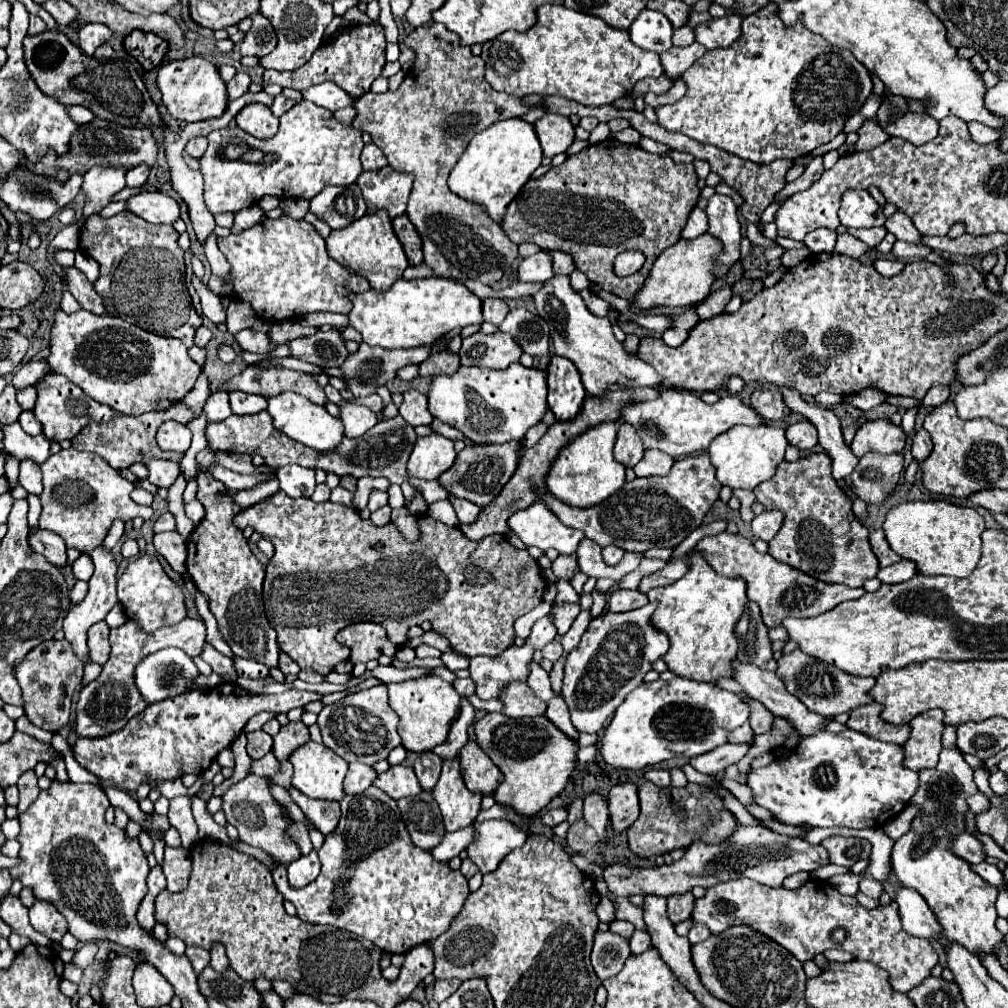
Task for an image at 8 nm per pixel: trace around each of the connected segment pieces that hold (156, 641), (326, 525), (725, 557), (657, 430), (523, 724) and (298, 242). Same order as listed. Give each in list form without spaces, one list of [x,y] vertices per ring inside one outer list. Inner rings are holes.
[[[184,619],[172,627],[162,627],[154,633],[146,633],[140,629],[140,625],[136,621],[126,621],[124,625],[110,629],[110,659],[106,661],[106,665],[102,667],[102,673],[88,685],[82,687],[80,691],[80,699],[76,705],[76,725],[74,725],[74,733],[78,737],[106,737],[110,733],[120,731],[134,715],[138,715],[140,711],[144,711],[148,707],[148,703],[142,699],[142,695],[136,689],[134,683],[134,669],[136,665],[148,657],[154,651],[160,651],[164,647],[188,647],[188,655],[200,655],[202,647],[206,645],[206,627],[204,621],[200,619]]]
[[[278,491],[274,497],[268,497],[266,501],[260,501],[258,505],[252,505],[248,509],[244,509],[242,513],[238,513],[234,517],[234,523],[238,527],[254,527],[254,531],[258,531],[262,537],[270,539],[274,543],[274,563],[268,563],[266,565],[266,579],[264,579],[264,607],[266,607],[266,619],[270,621],[270,625],[276,629],[278,633],[278,647],[280,651],[284,651],[286,655],[290,655],[298,665],[300,669],[314,669],[316,673],[320,675],[328,675],[338,663],[346,661],[350,651],[340,651],[340,645],[336,643],[336,633],[350,625],[350,623],[358,623],[358,621],[374,621],[374,623],[380,623],[386,631],[388,631],[388,639],[396,645],[396,647],[402,647],[406,643],[406,633],[408,633],[408,627],[412,625],[420,625],[422,621],[430,621],[434,631],[444,635],[448,641],[450,641],[450,647],[456,651],[456,653],[462,653],[466,657],[476,657],[476,655],[496,655],[496,653],[502,653],[504,649],[508,649],[512,643],[514,643],[514,621],[518,617],[522,617],[524,613],[532,611],[540,601],[542,601],[542,593],[544,593],[544,579],[540,577],[540,569],[538,569],[538,563],[534,561],[534,569],[520,569],[526,561],[528,561],[528,553],[526,551],[518,551],[514,549],[504,535],[490,535],[490,537],[484,537],[482,541],[470,541],[468,537],[464,537],[464,533],[458,529],[458,527],[448,527],[436,519],[432,519],[430,515],[418,515],[418,529],[420,529],[420,537],[418,541],[406,541],[404,535],[400,533],[400,529],[394,525],[394,523],[388,523],[384,527],[374,527],[370,521],[364,521],[360,519],[360,515],[356,513],[356,509],[348,509],[348,507],[342,507],[342,505],[336,505],[332,501],[326,501],[326,503],[314,503],[310,501],[308,497],[304,499],[292,499],[288,497],[286,493]]]
[[[720,533],[712,537],[704,537],[694,547],[694,553],[702,553],[702,557],[708,561],[708,565],[722,577],[734,577],[746,581],[746,595],[748,599],[756,601],[762,613],[762,621],[768,629],[778,627],[786,617],[816,617],[822,615],[836,605],[852,599],[860,599],[866,591],[850,589],[846,585],[826,585],[814,577],[804,575],[798,569],[792,569],[786,563],[776,561],[768,553],[758,553],[750,539],[744,535],[730,535]]]
[[[662,389],[658,399],[654,401],[630,401],[620,409],[618,421],[630,421],[636,429],[638,437],[644,443],[644,449],[660,449],[668,453],[672,459],[680,455],[690,455],[698,451],[706,451],[712,439],[734,425],[764,425],[764,417],[760,417],[752,407],[744,405],[740,397],[728,395],[720,397],[716,403],[708,405],[698,395],[690,391],[678,389]]]
[[[486,713],[474,723],[476,743],[502,771],[504,779],[492,793],[498,805],[506,805],[520,817],[538,815],[568,783],[576,767],[578,743],[560,733],[546,717],[508,719],[502,713]]]
[[[280,217],[280,219],[262,219],[254,227],[238,233],[218,239],[218,247],[224,253],[224,257],[232,265],[232,285],[224,287],[224,281],[218,277],[210,277],[208,289],[218,297],[236,297],[240,301],[246,301],[256,311],[258,319],[262,321],[284,321],[292,317],[304,317],[306,313],[318,313],[318,311],[330,311],[330,313],[348,313],[350,311],[350,299],[348,293],[360,293],[370,287],[366,277],[348,271],[338,261],[330,259],[326,253],[324,239],[316,233],[316,229],[306,223],[304,219],[292,219],[292,217]]]

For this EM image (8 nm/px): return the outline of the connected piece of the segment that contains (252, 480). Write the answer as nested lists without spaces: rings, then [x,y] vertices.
[[[198,467],[198,473],[214,473],[214,477],[218,477],[228,489],[254,489],[256,485],[272,479],[276,475],[274,469],[268,469],[266,473],[258,473],[258,475],[240,475],[234,471],[228,471],[224,467]]]

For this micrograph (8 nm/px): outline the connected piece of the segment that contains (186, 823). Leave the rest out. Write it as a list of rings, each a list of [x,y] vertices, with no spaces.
[[[174,797],[170,801],[168,821],[180,833],[182,847],[190,849],[198,839],[198,825],[196,825],[192,809],[190,809],[190,797]]]

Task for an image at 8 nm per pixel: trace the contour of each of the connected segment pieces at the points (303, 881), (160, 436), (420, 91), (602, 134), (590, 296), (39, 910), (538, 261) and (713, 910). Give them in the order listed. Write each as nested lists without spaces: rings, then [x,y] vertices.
[[[310,851],[308,855],[302,855],[300,859],[288,865],[288,883],[294,889],[300,889],[312,883],[318,877],[318,873],[320,873],[320,859],[316,851]]]
[[[166,421],[156,433],[156,441],[162,451],[184,453],[190,447],[190,439],[192,439],[192,431],[186,425],[176,421]]]
[[[426,23],[416,27],[412,33],[408,33],[406,41],[408,47],[416,51],[416,65],[406,73],[404,81],[396,91],[386,93],[366,93],[364,97],[354,101],[356,117],[352,121],[352,127],[356,127],[362,133],[368,133],[372,137],[372,143],[382,149],[382,153],[388,159],[388,165],[402,173],[414,175],[414,185],[408,199],[408,217],[418,229],[422,243],[424,243],[424,263],[434,269],[436,275],[460,279],[480,279],[482,283],[490,285],[502,279],[504,269],[512,265],[512,261],[518,257],[518,245],[514,245],[504,229],[500,225],[494,225],[490,217],[478,209],[478,205],[470,205],[470,201],[462,201],[460,197],[454,197],[446,185],[446,177],[456,165],[458,157],[464,153],[468,141],[482,129],[494,125],[496,121],[520,117],[522,113],[528,113],[526,105],[520,103],[520,99],[498,93],[490,87],[490,83],[484,79],[484,61],[482,57],[474,57],[470,47],[460,45],[458,37],[454,33],[448,33],[444,25],[438,23]]]
[[[600,123],[592,133],[590,133],[590,139],[588,139],[588,143],[590,145],[594,145],[594,143],[602,143],[604,139],[608,139],[608,135],[610,135],[610,129],[608,129],[608,125],[606,123]]]
[[[584,289],[584,291],[580,291],[580,297],[586,301],[588,311],[594,313],[596,317],[606,317],[606,315],[608,315],[610,305],[608,305],[604,299],[600,299],[592,289]]]
[[[36,901],[30,907],[30,923],[38,933],[46,935],[50,941],[60,941],[68,931],[66,919],[54,909],[54,905],[48,905],[46,901]]]
[[[540,251],[532,257],[526,257],[518,265],[518,281],[548,281],[552,277],[550,269],[550,255],[548,251]]]
[[[746,877],[726,881],[726,885],[708,889],[708,893],[696,901],[692,919],[706,923],[712,935],[720,935],[734,925],[750,925],[754,931],[788,949],[802,963],[812,961],[812,957],[826,949],[848,951],[856,959],[872,961],[882,967],[888,973],[892,989],[900,993],[908,993],[914,985],[926,979],[938,963],[938,955],[930,941],[914,937],[902,929],[894,901],[878,905],[876,909],[866,909],[854,895],[842,895],[830,883],[820,879],[808,881],[794,891],[786,887],[770,889]]]

